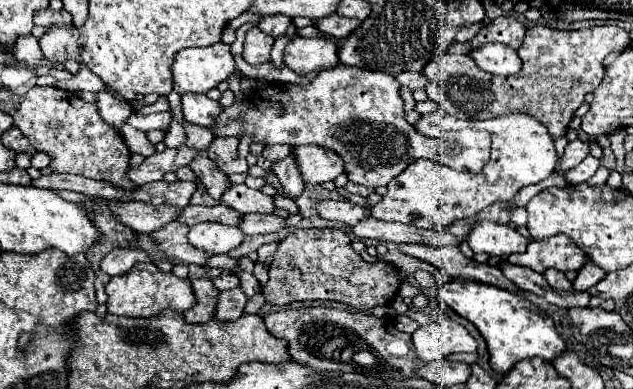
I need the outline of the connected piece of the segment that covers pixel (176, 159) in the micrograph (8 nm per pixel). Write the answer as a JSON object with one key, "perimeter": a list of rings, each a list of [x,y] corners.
{"perimeter":[[[186,145],[176,149],[166,148],[164,152],[156,152],[148,158],[138,168],[128,170],[128,178],[136,184],[142,186],[146,182],[162,180],[166,172],[175,172],[178,168],[188,166],[197,156],[197,152]]]}

